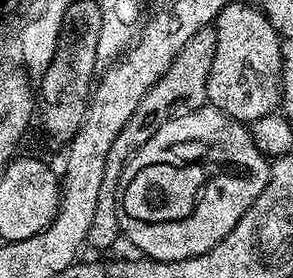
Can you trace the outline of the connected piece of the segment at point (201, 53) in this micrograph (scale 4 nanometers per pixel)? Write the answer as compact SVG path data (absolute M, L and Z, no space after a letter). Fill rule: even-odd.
M212 26L202 28L182 44L182 52L174 56L170 68L158 79L142 96L138 108L134 108L130 120L122 127L122 132L110 144L110 152L106 156L106 172L102 175L102 189L98 192L98 205L94 211L94 220L90 223L87 245L96 250L108 250L116 241L121 241L122 231L120 229L120 208L118 205L118 183L126 164L162 128L162 124L168 118L177 113L178 108L183 107L185 111L198 110L208 101L206 96L206 80L209 76L210 63L214 60L214 44L216 43L216 31Z

